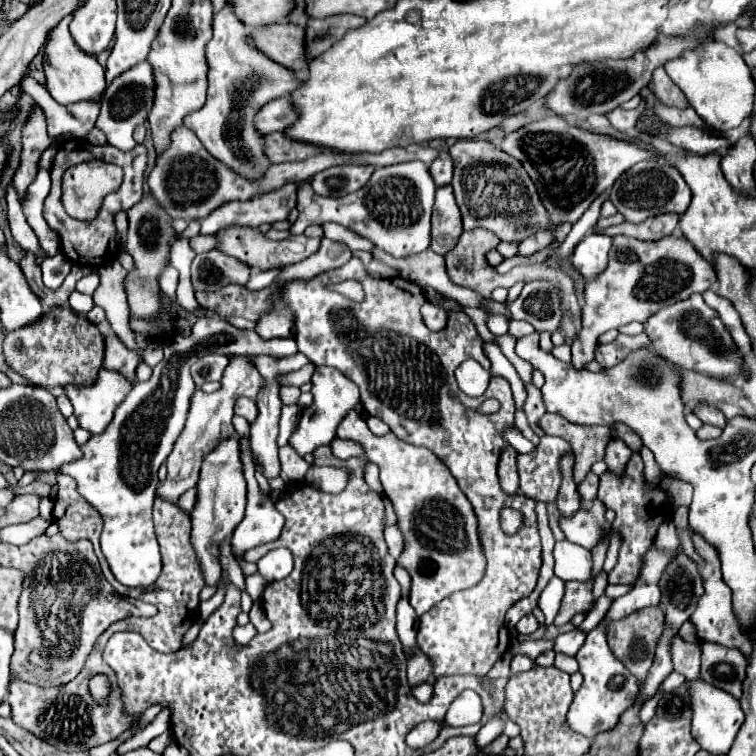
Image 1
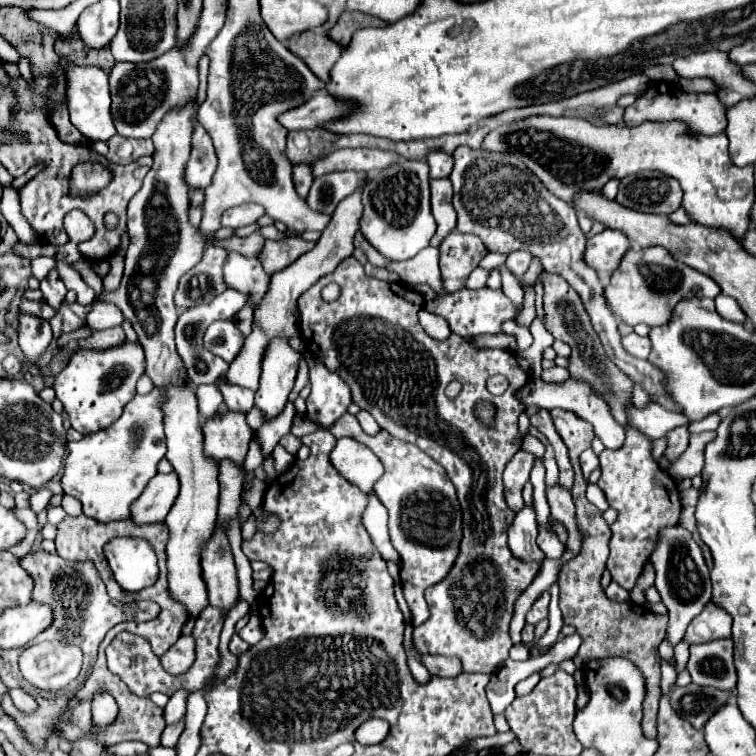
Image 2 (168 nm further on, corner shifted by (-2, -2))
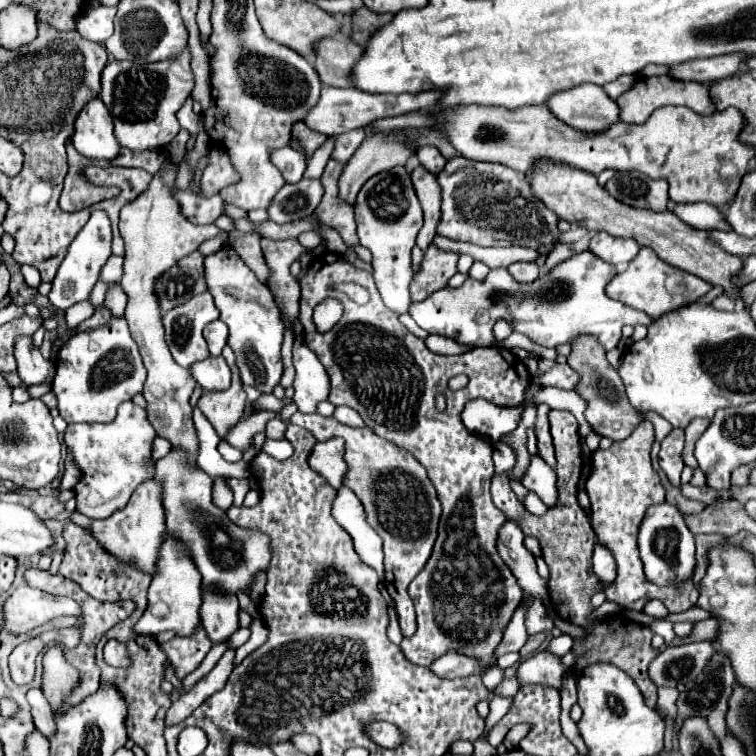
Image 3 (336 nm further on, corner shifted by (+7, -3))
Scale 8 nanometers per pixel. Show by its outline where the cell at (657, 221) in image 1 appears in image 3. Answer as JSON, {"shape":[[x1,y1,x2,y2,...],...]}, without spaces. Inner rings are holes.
{"shape":[[679,203,673,207,673,213,687,225,697,229,717,229,717,231,733,231,727,223,725,215,711,207,709,203]]}

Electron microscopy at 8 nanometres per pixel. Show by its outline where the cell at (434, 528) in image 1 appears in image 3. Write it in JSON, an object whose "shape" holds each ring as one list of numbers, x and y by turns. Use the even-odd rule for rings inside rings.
{"shape":[[299,411,289,419,289,423,301,425,303,429,311,431,317,439,345,439,345,459,349,465,345,485,355,491,355,495,365,507,367,521,383,539,387,591,395,601,401,633,403,637,409,637,411,633,415,633,417,621,407,587,421,573,427,559,431,557,441,519,441,501,425,467,407,449,395,447,395,443,377,437,369,427,355,429,339,423,335,417,323,417,317,413,303,415]]}

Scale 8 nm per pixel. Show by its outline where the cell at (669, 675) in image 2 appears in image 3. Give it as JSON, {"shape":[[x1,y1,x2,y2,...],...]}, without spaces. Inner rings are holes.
{"shape":[[657,621,657,623,651,623,651,625,647,625,653,633,657,633,657,635,663,635,663,639,665,639,665,647,669,647,669,643,675,639,675,633,673,633,673,623,669,623,669,621]]}

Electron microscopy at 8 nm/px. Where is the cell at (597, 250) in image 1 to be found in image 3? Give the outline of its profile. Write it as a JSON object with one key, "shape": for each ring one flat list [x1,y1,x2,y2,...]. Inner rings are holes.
{"shape":[[599,231,591,237,589,251,605,263,625,265,639,253,639,245,633,239,619,239,607,235,605,231]]}

